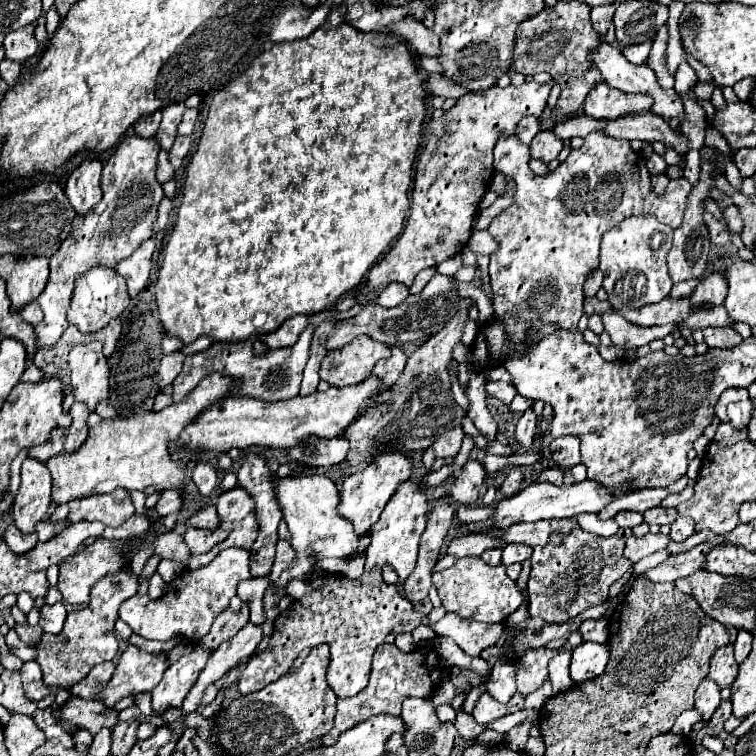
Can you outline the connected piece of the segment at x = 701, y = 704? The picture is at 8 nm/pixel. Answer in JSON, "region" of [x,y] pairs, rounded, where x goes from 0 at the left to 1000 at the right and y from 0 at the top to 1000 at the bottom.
{"region":[[[933,898],[925,906],[925,911],[919,914],[919,938],[927,943],[927,954],[930,956],[935,956],[940,951],[940,946],[946,943],[951,930],[954,930],[954,919],[951,919],[948,903]]]}

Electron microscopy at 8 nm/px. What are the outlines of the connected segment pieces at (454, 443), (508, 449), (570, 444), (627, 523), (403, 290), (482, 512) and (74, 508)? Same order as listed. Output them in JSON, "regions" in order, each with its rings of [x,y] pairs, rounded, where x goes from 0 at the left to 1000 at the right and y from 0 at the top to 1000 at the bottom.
{"regions":[[[[610,565],[604,567],[594,567],[589,570],[578,583],[573,583],[573,589],[567,591],[567,597],[573,597],[575,607],[589,607],[589,604],[602,604],[610,594],[610,586],[615,581],[615,570]]],[[[652,581],[649,586],[644,583],[644,602],[676,602],[679,591],[676,589],[663,589],[657,581]]],[[[758,575],[731,581],[726,597],[731,610],[745,620],[755,620],[758,615],[766,612],[766,581]]],[[[819,676],[819,697],[840,697],[851,692],[851,681],[848,679],[837,679],[837,676]]],[[[515,374],[504,390],[501,390],[501,403],[504,406],[525,406],[528,401],[533,401],[541,393],[541,380],[533,374]]],[[[610,669],[603,675],[603,681],[612,692],[634,690],[646,687],[655,679],[655,671],[615,671]]],[[[152,647],[149,652],[94,660],[89,668],[91,689],[134,689],[144,697],[157,697],[179,681],[179,671],[168,647]]]]}

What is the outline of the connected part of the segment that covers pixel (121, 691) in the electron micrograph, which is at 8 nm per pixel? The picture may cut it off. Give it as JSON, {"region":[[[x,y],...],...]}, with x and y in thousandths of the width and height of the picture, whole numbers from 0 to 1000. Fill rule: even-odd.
{"region":[[[171,853],[157,869],[149,896],[131,909],[126,925],[142,938],[147,938],[163,922],[200,914],[213,901],[213,893],[218,885],[221,885],[221,877],[216,864],[202,866]]]}

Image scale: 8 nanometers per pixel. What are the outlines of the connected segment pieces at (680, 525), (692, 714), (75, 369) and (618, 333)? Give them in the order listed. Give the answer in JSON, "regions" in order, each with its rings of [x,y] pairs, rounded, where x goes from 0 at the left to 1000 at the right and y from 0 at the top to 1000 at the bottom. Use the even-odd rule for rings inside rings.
{"regions":[[[[896,687],[893,692],[888,692],[888,713],[901,718],[906,716],[911,708],[917,708],[919,702],[919,694],[914,687]]],[[[919,938],[914,940],[906,940],[896,954],[893,959],[888,962],[888,970],[896,970],[896,972],[911,972],[914,970],[914,959],[925,954],[925,943]]],[[[120,451],[97,459],[91,467],[91,488],[99,530],[126,544],[131,530],[144,525],[144,483],[134,467],[134,454]]],[[[806,409],[795,417],[800,438],[808,443],[808,454],[821,462],[848,459],[861,454],[864,448],[877,448],[896,438],[896,430],[874,430],[874,433],[837,433],[837,427],[827,425],[816,411]]]]}

